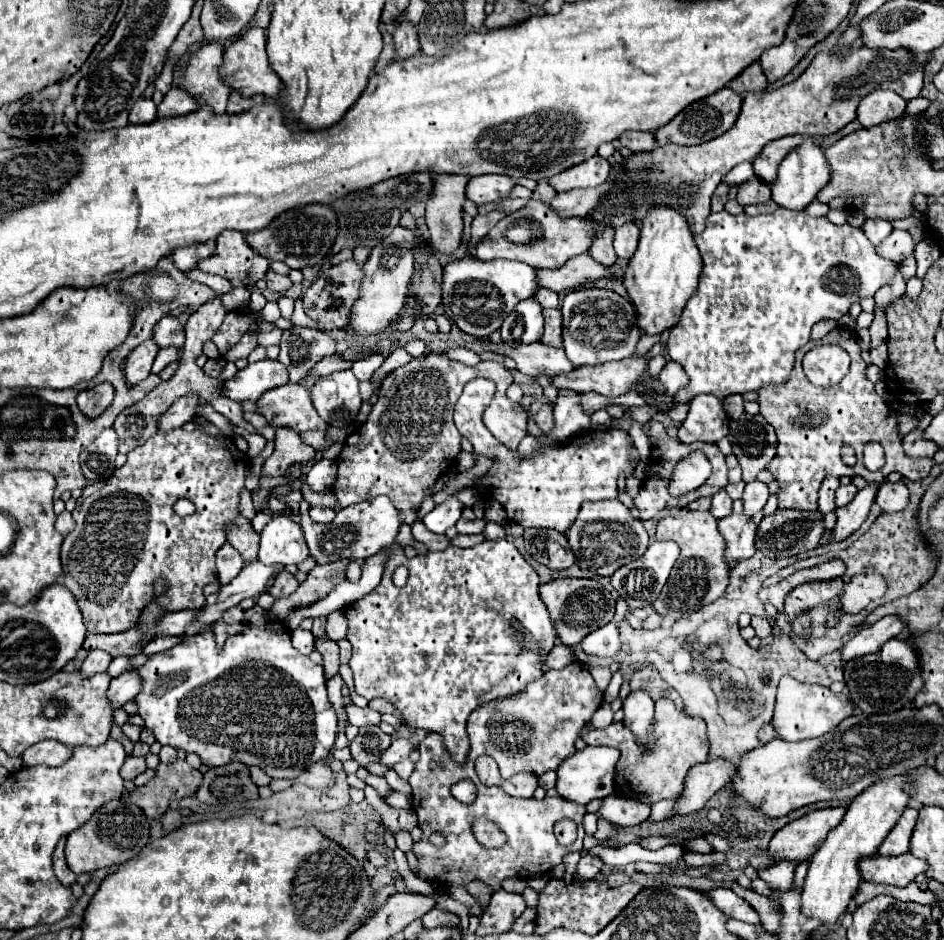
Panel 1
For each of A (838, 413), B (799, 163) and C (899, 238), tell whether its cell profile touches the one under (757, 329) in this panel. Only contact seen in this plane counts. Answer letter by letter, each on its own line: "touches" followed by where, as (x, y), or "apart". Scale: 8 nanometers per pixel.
A: touches (790, 371)
B: touches (791, 209)
C: touches (884, 257)

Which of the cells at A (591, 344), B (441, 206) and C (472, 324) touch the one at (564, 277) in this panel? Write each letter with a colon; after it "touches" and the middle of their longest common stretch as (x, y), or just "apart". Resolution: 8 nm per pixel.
A: touches (581, 286)
B: apart
C: touches (536, 278)

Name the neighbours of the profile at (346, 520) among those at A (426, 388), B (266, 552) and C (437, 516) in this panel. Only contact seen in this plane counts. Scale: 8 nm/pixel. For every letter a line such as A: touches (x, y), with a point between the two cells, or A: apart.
A: touches (372, 499)
B: touches (304, 538)
C: apart

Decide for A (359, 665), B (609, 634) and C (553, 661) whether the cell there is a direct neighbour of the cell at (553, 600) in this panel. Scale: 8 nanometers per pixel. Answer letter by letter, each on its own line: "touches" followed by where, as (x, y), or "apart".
A: touches (547, 613)
B: touches (593, 631)
C: touches (565, 645)

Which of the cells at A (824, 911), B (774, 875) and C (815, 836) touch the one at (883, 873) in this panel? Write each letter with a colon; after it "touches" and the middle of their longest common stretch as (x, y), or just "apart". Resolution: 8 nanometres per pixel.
A: touches (860, 860)
B: apart
C: apart

